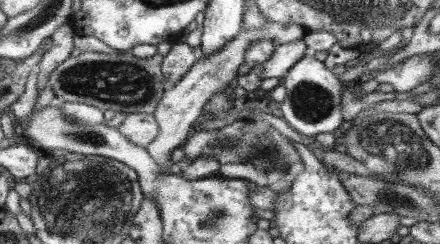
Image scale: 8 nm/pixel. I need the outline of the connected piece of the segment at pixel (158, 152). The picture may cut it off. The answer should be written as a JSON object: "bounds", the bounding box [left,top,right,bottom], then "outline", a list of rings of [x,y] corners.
{"bounds":[145,22,306,172],"outline":[[[265,22],[259,28],[247,28],[241,32],[240,37],[233,39],[224,49],[203,56],[183,75],[177,84],[165,87],[162,98],[159,100],[152,115],[159,125],[159,135],[151,140],[145,147],[149,155],[160,165],[162,172],[168,172],[167,165],[171,165],[171,153],[175,149],[182,149],[191,133],[196,129],[196,124],[203,119],[204,107],[209,99],[237,77],[239,67],[245,61],[249,45],[257,41],[272,41],[275,46],[295,42],[304,37],[306,31],[303,26],[295,23]]]}

